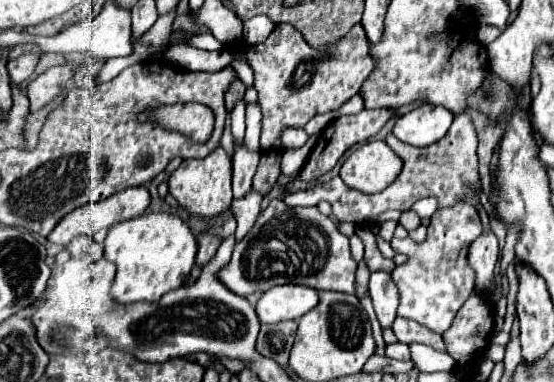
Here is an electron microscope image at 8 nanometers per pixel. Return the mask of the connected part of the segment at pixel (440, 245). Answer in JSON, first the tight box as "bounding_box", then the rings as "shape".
{"bounding_box":[391,203,483,335],"shape":[[[457,203],[455,207],[445,207],[431,217],[423,243],[415,243],[409,237],[391,241],[394,251],[407,255],[407,261],[393,269],[393,281],[399,289],[399,317],[409,317],[439,335],[449,329],[457,311],[475,287],[475,271],[471,269],[467,255],[471,243],[481,231],[483,225],[475,207],[469,203]]]}

